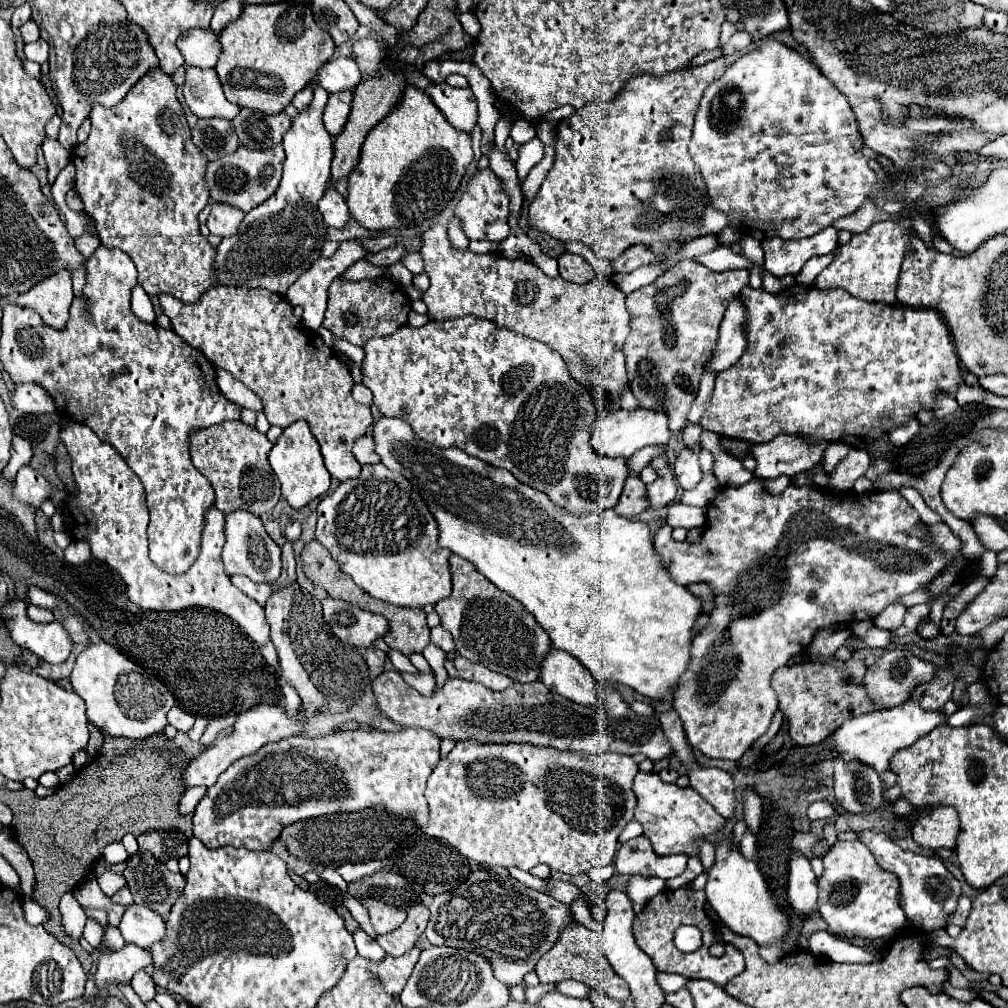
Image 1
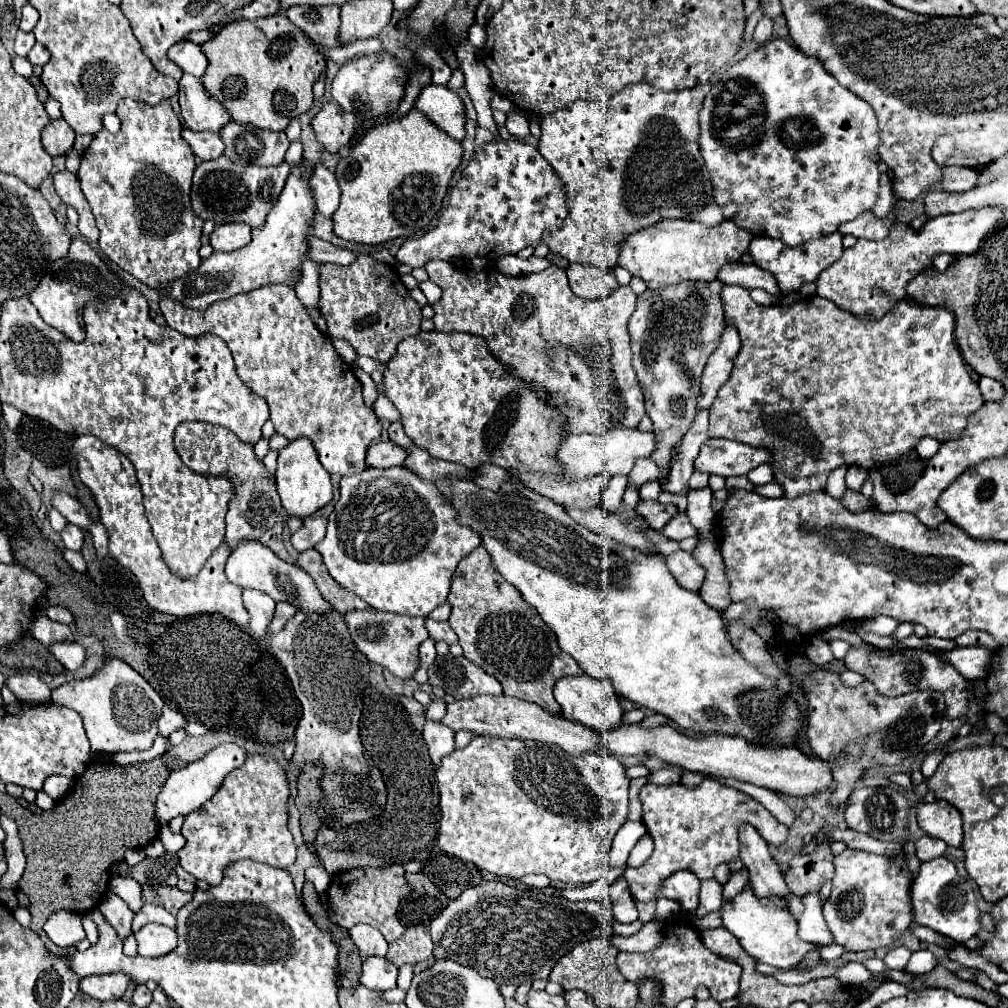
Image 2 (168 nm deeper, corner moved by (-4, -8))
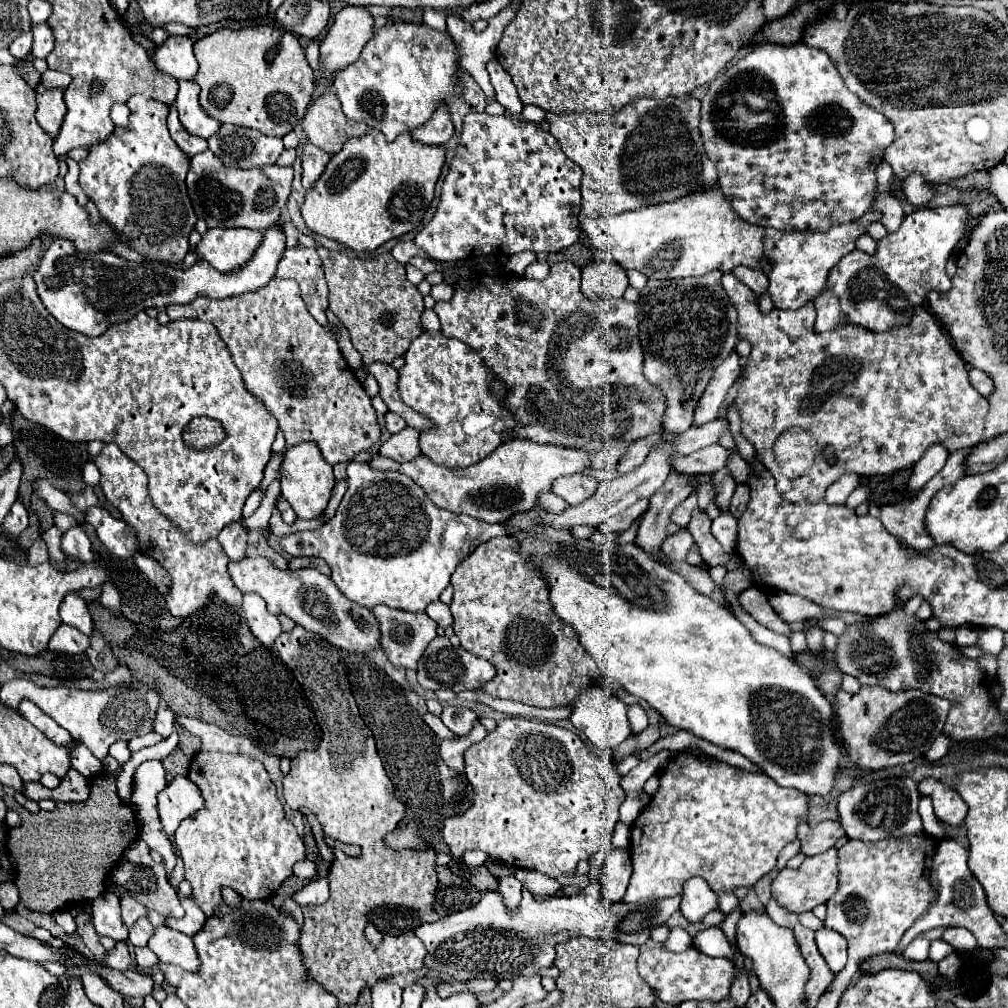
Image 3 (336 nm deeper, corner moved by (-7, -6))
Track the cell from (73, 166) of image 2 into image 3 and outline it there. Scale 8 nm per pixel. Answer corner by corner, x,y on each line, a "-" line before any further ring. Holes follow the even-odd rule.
67,157
65,161
67,161
68,166
67,175
65,175
64,178
65,191
71,193
71,195
75,195
77,201
79,201
79,205
84,206
89,199
87,199
87,195
83,193
83,189
81,189
81,185
79,185
79,163
73,159
69,159
69,157

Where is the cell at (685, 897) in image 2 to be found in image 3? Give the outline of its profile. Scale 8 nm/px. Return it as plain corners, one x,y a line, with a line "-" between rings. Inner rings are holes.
693,877
685,883
685,889
681,893
681,913
685,915
687,921
699,923
707,913
717,909
719,909
717,895
711,891
707,881

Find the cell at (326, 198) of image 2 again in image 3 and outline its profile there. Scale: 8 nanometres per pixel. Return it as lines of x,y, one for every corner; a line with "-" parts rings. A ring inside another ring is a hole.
309,141
303,145
303,153
301,153
301,161
303,161
303,177
301,183
305,189
311,189
313,183
319,179
319,175
325,171
325,165
329,163
329,155
325,151
321,151
319,147
311,145

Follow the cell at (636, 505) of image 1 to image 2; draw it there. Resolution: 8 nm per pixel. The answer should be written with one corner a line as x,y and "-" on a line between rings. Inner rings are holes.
638,501
636,511
650,523
654,529
662,529
676,513
678,509
674,505
662,505
658,501

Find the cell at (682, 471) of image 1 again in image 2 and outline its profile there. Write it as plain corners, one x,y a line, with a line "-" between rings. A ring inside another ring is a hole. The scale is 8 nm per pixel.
708,487
704,489
690,489
688,493
688,509
686,515
690,523
698,529
700,535
708,535
714,527
716,513
712,511
712,491

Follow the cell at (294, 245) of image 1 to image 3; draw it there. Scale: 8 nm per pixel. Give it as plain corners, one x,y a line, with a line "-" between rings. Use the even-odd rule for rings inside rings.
275,225
265,231
261,247
255,257
239,271
223,275
207,261
197,261
191,269
173,269
161,263
135,263
113,253
83,253
71,241
53,241
43,253
41,263
33,275
37,293
47,311
67,329
95,337
107,331
109,325
129,321
135,313
147,307
167,307
171,303
189,303
197,297
225,299
231,295
257,291
273,279
275,267
285,251
285,235
-
87,293
87,301
85,301

